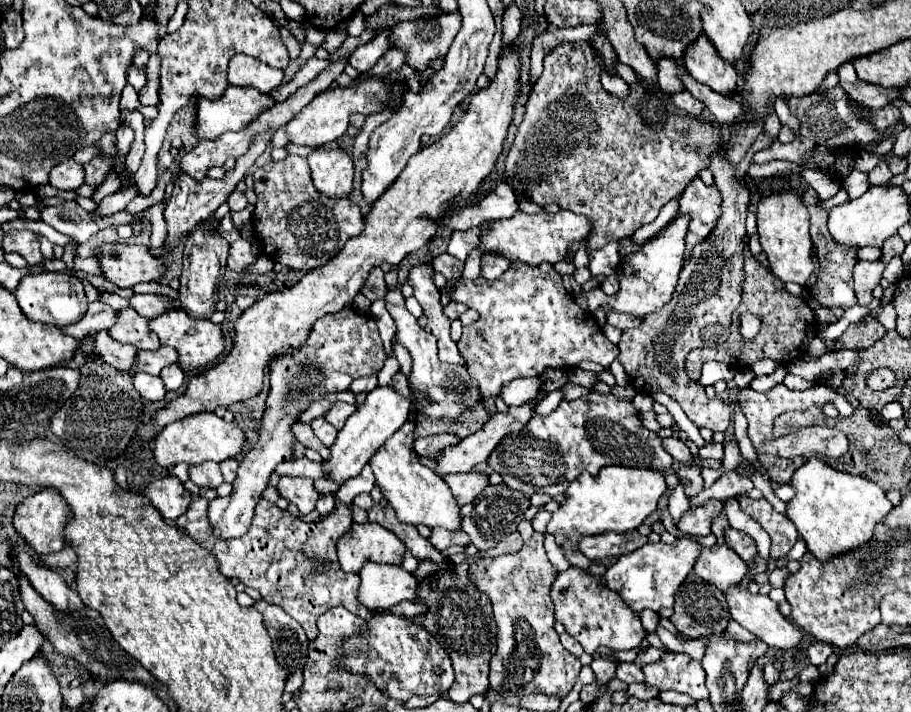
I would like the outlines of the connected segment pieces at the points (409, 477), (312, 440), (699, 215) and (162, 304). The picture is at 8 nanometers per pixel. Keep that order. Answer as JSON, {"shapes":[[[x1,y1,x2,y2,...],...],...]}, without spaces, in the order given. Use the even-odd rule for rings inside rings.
{"shapes":[[[406,421,370,459,376,483,382,487,388,503,394,507,400,521,410,525,446,527,450,531,460,529,460,507,452,497,448,485,430,467,424,467,414,453,414,423]],[[296,423,296,425,292,425,292,431,294,431,294,437,296,437,296,441,300,441,304,447,308,447,308,449,314,449,314,451,318,451,320,455,322,455,322,459,328,459,328,455,330,455,330,449,312,433,312,427,310,425,304,425,304,423]],[[700,179,690,181,688,189,680,195,680,209,676,215,688,215,690,225,686,233,686,253,684,253,684,265,692,259,692,249,702,243,708,233,716,227,716,221,720,219,720,191,714,185,704,185]],[[138,293,130,297,130,307,136,309,136,313,144,319,152,319,162,311,172,309,170,301,164,299,162,295,138,295]]]}

